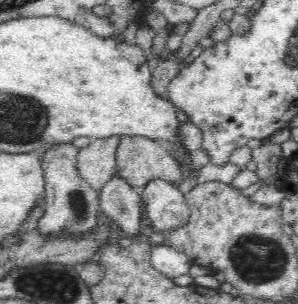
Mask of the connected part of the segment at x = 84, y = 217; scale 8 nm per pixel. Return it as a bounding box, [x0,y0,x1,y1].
[38,143,101,236]

